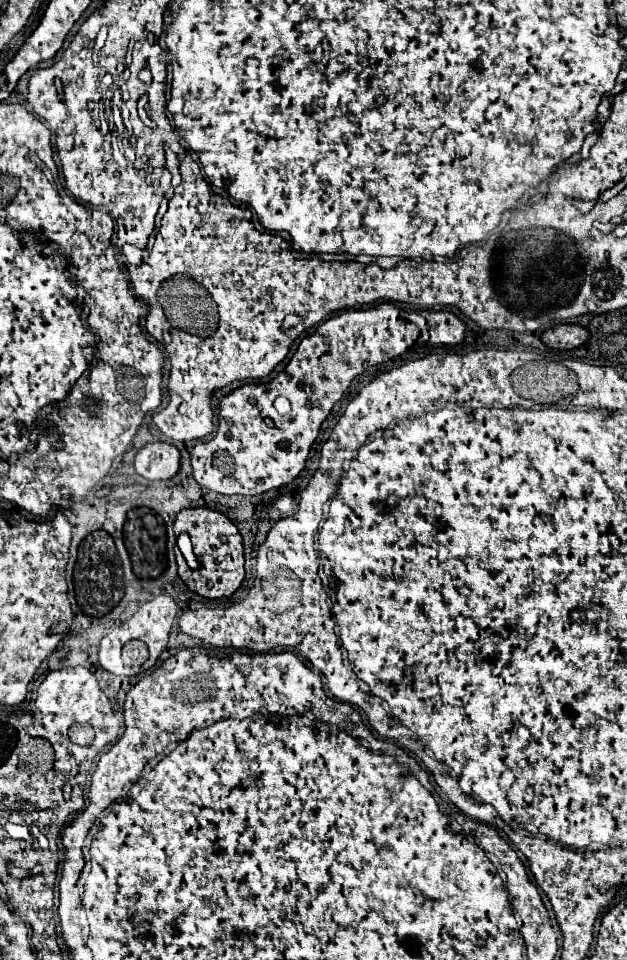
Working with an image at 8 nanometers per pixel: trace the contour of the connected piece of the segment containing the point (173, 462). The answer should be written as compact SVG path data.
M153 441L135 455L135 471L149 481L171 479L179 469L179 449L167 441Z

